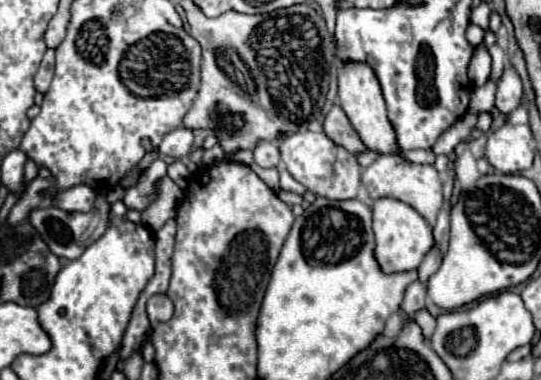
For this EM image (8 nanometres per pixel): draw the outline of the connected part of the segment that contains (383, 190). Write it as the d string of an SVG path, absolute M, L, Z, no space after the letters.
M382 154L376 162L372 162L368 168L364 168L362 170L362 184L366 186L372 200L378 200L378 198L402 200L402 202L410 204L412 208L416 208L416 212L422 214L432 226L434 226L436 214L444 202L442 182L438 178L436 168L430 164L426 164L426 166L412 164L406 158L396 156L396 154Z

